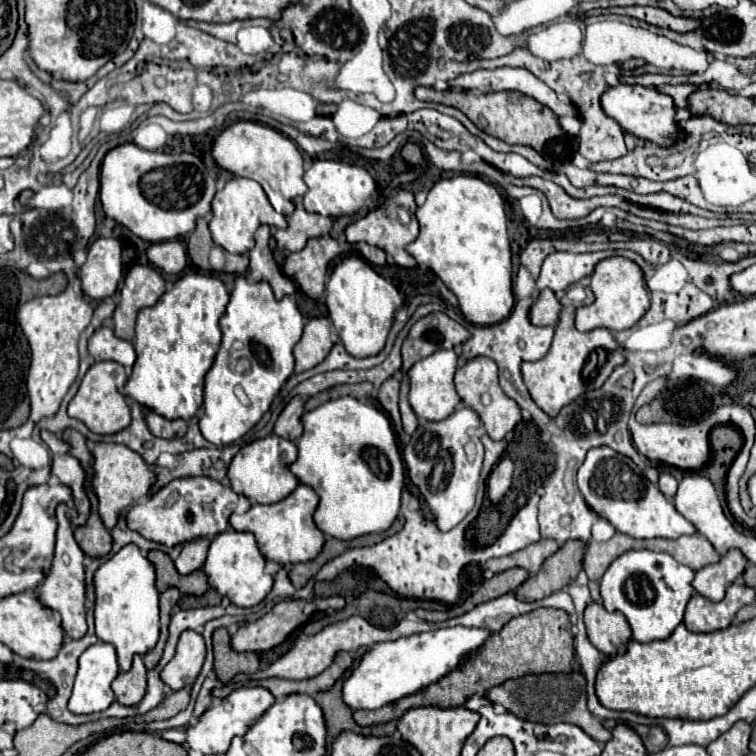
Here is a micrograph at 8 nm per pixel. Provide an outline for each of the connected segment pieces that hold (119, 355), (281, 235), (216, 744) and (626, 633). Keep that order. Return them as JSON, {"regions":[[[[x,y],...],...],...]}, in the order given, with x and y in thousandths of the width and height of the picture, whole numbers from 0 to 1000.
{"regions":[[[[144,430],[131,433],[118,448],[118,470],[126,478],[155,478],[168,491],[179,480],[179,462],[173,451],[157,448]]],[[[390,261],[388,269],[390,269],[390,279],[382,287],[382,298],[377,303],[366,303],[366,308],[364,308],[369,329],[382,332],[382,335],[398,332],[411,313],[433,311],[438,306],[438,298],[440,298],[438,287],[406,282],[401,276],[398,261]]],[[[319,909],[308,914],[303,922],[284,927],[282,935],[269,943],[263,956],[247,964],[245,985],[255,993],[266,993],[269,999],[295,999],[298,991],[303,991],[303,980],[324,970],[324,964],[329,964],[329,959],[335,959],[335,954],[340,954],[340,948],[345,948],[345,943],[351,943],[351,938],[356,938],[356,933],[361,930],[364,930],[364,922],[353,911]]],[[[782,798],[774,806],[774,829],[782,851],[800,866],[816,866],[816,848],[821,851],[819,864],[829,861],[829,851],[835,845],[832,824],[827,821],[824,811],[806,811],[795,800]]]]}

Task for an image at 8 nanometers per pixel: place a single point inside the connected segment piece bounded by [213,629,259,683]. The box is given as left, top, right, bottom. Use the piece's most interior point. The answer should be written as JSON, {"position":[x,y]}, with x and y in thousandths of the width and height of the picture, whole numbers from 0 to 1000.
{"position":[302,876]}

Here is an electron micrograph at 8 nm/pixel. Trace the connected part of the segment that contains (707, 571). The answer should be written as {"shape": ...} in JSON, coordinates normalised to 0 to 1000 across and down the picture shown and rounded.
{"shape":[[[967,726],[954,737],[951,745],[935,747],[919,758],[917,776],[940,795],[954,795],[959,790],[959,779],[983,761],[988,750],[988,737],[978,726]]]}

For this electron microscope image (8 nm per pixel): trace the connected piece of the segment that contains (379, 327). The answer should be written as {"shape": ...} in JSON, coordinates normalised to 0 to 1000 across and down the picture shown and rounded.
{"shape":[[[462,337],[454,340],[451,348],[440,356],[433,372],[430,390],[433,390],[430,403],[435,419],[459,467],[464,472],[499,470],[509,459],[512,443],[522,422],[522,411],[533,403],[533,396],[519,372],[501,364],[483,343]]]}

